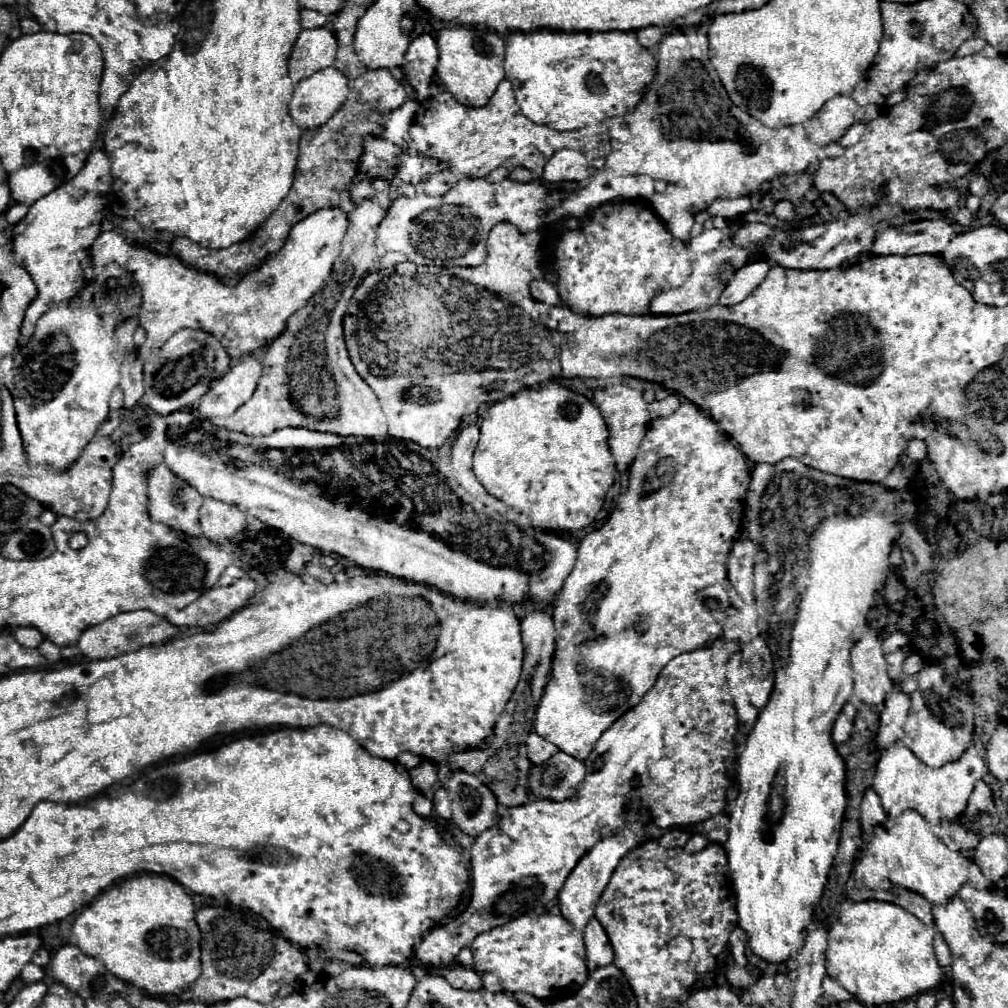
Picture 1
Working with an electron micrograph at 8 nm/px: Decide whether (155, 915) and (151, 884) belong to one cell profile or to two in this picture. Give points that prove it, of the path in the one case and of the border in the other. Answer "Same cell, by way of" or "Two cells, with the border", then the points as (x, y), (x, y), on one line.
Same cell, by way of (156, 900)

